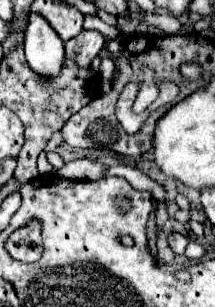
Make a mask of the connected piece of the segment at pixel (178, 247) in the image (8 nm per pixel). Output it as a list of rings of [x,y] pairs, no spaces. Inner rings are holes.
[[[172,232],[168,236],[168,244],[170,244],[170,248],[172,248],[174,254],[184,254],[184,248],[188,246],[188,236],[180,234],[180,232]]]

